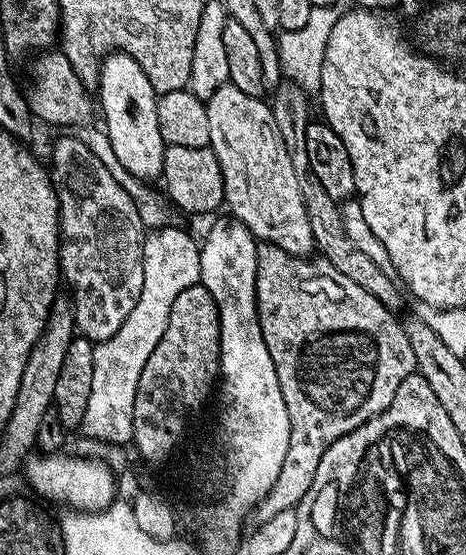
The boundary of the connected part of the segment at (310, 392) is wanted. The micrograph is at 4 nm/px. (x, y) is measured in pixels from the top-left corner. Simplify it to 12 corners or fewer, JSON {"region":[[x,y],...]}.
{"region":[[257,246],[291,432],[255,523],[416,374],[396,312],[326,261]]}

